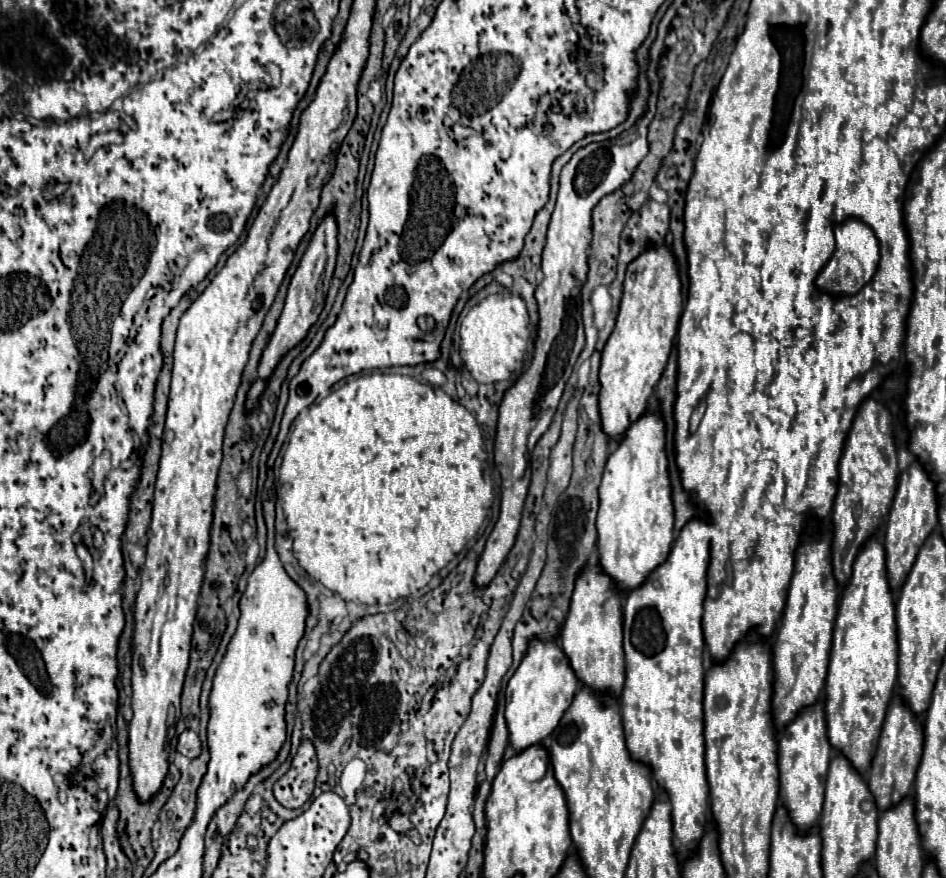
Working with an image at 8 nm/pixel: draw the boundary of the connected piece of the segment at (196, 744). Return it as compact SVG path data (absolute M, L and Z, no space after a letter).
M185 730L181 736L179 736L179 742L177 742L177 752L181 752L183 756L187 758L197 758L201 754L201 740L197 736L197 732L193 730Z

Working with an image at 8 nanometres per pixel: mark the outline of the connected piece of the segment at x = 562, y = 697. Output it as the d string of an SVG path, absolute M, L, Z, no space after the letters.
M533 640L527 656L523 658L521 666L507 686L505 720L509 728L509 744L513 746L515 754L521 754L529 746L541 744L545 742L545 738L551 736L551 732L559 726L563 714L571 706L577 690L577 678L559 644Z

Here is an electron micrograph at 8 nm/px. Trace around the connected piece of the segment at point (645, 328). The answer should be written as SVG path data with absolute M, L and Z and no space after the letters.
M665 246L647 248L633 260L627 266L623 288L617 324L603 348L599 368L601 426L613 442L621 442L627 428L645 414L671 354L683 310L677 264Z

